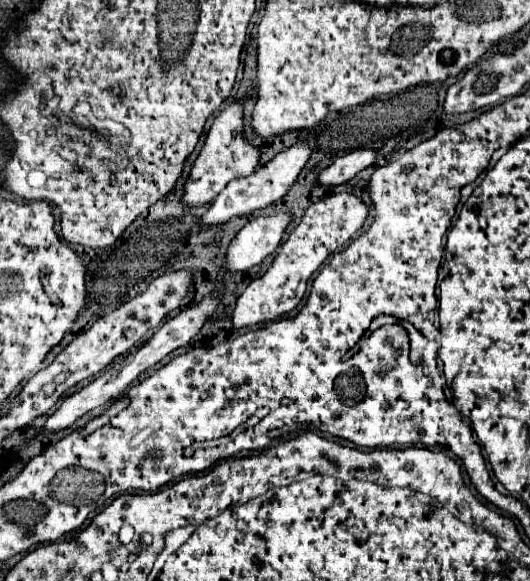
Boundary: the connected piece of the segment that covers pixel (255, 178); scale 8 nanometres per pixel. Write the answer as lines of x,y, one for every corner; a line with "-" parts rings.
298,140
296,144
292,144
290,148
278,152
272,160
268,160
266,164
260,164
250,176
240,176
236,180
232,180
214,200
214,204
210,206
210,210
202,216
202,224
206,226
216,226
222,222
228,222
234,216
250,216
256,210
262,210
278,200
284,198
284,194
288,192
288,188
294,184
294,180
298,178
300,170
306,166
308,158
312,154
312,148
306,140

